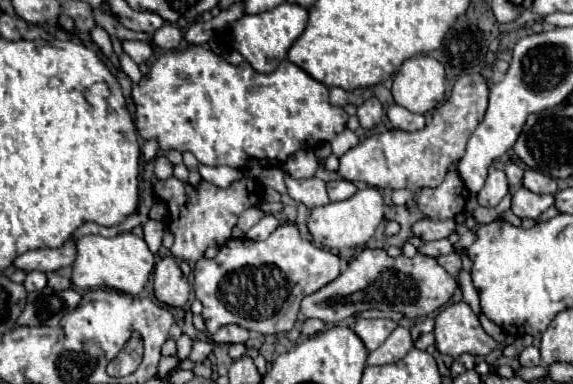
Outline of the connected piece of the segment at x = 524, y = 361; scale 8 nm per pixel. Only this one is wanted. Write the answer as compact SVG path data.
M529 346L519 354L519 362L521 366L539 366L541 364L541 356L539 356L539 348Z

